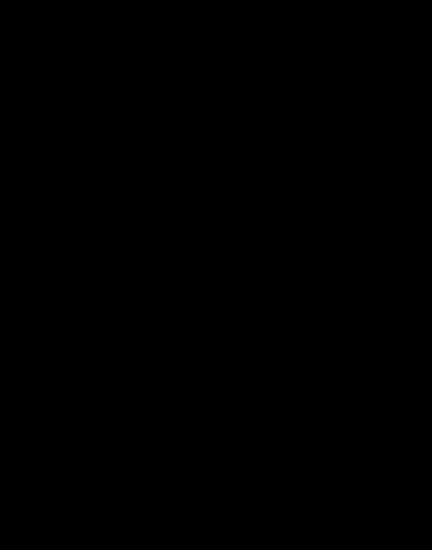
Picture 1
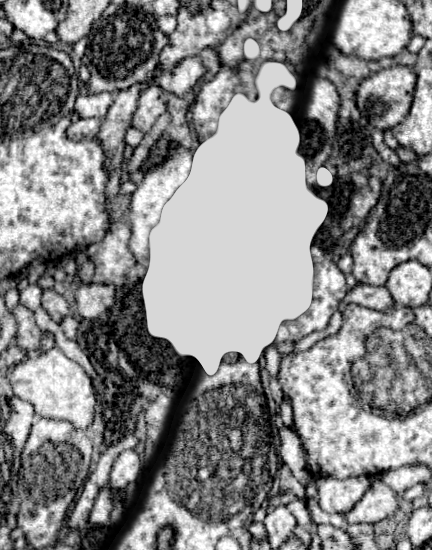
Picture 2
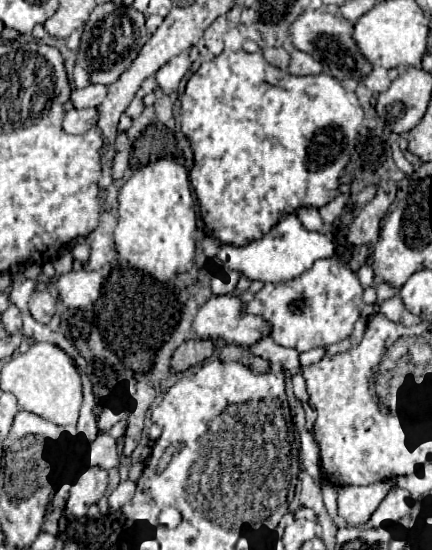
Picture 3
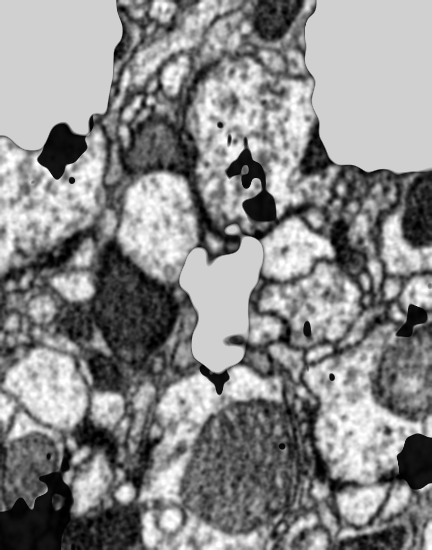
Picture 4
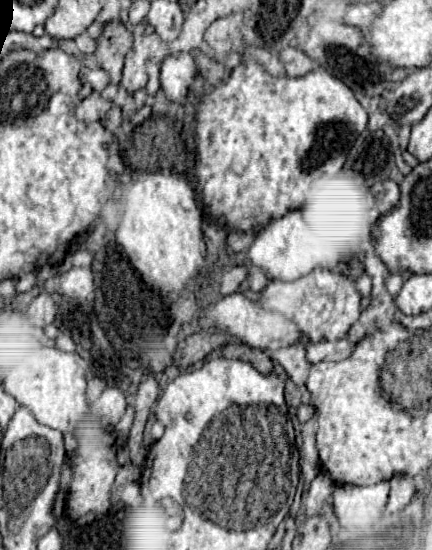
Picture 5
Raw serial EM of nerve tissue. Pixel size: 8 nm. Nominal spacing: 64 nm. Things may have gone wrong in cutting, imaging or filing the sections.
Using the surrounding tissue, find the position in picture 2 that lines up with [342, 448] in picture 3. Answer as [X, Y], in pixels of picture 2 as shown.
[323, 439]

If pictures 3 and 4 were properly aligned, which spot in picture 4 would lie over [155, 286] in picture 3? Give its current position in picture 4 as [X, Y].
[155, 286]

